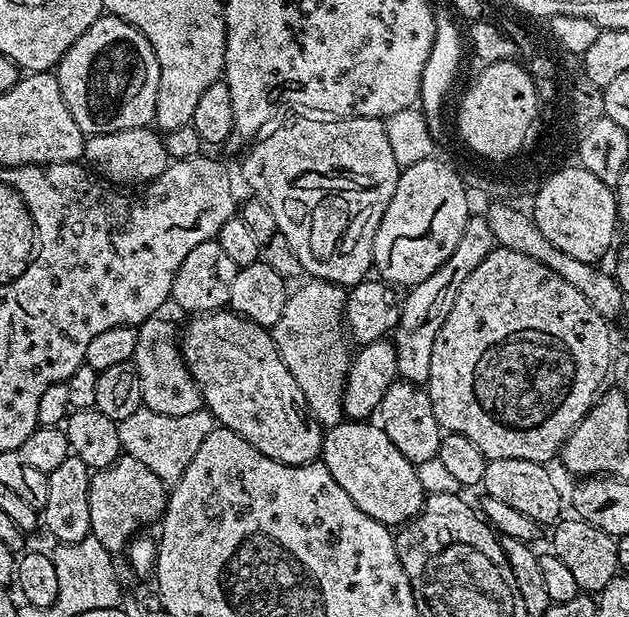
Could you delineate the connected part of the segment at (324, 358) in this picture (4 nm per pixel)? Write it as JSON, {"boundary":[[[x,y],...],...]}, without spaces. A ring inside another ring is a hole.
{"boundary":[[[308,280],[297,294],[289,293],[284,314],[270,330],[286,368],[290,368],[290,376],[298,380],[310,412],[324,428],[337,426],[344,413],[340,401],[344,398],[344,381],[350,365],[350,342],[342,325],[345,297],[345,287]]]}

